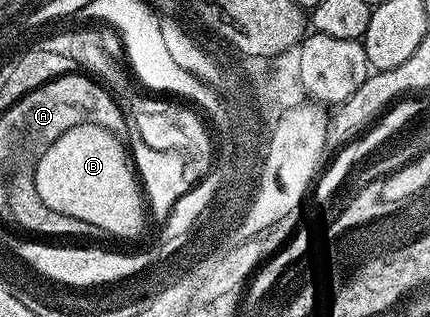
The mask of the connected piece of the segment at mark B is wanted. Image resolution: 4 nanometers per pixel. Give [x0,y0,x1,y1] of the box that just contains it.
[34,124,147,238]

